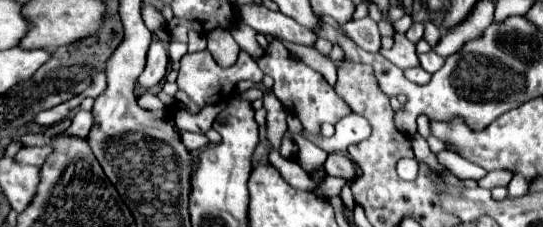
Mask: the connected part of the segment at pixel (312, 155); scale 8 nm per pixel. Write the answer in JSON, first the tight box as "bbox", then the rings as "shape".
{"bbox":[287,113,327,171],"shape":[[[289,113],[287,116],[287,124],[295,124],[295,143],[297,143],[297,147],[299,147],[299,161],[303,163],[303,169],[307,171],[307,169],[311,169],[311,167],[315,167],[315,165],[319,165],[319,163],[323,163],[325,161],[325,157],[327,157],[327,153],[323,151],[323,149],[319,149],[317,145],[311,145],[311,141],[307,143],[303,136],[300,134],[303,126],[301,122],[293,113]]]}

